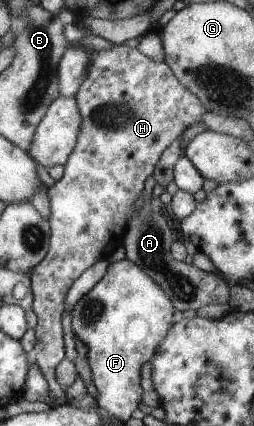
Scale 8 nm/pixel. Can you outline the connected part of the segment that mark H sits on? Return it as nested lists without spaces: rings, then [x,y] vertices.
[[[115,44],[108,51],[90,52],[90,58],[92,63],[87,78],[74,96],[83,119],[78,144],[64,164],[65,174],[48,189],[52,228],[50,250],[46,258],[29,273],[34,296],[32,309],[37,315],[37,343],[33,349],[33,361],[39,365],[48,382],[49,394],[44,403],[50,408],[68,401],[65,389],[56,381],[57,365],[66,358],[63,329],[66,295],[95,262],[107,259],[118,249],[118,244],[125,238],[128,222],[138,213],[134,206],[144,195],[145,181],[154,175],[163,151],[209,112],[197,95],[174,75],[173,69],[165,61],[151,60],[136,48],[132,49],[124,44]]]

